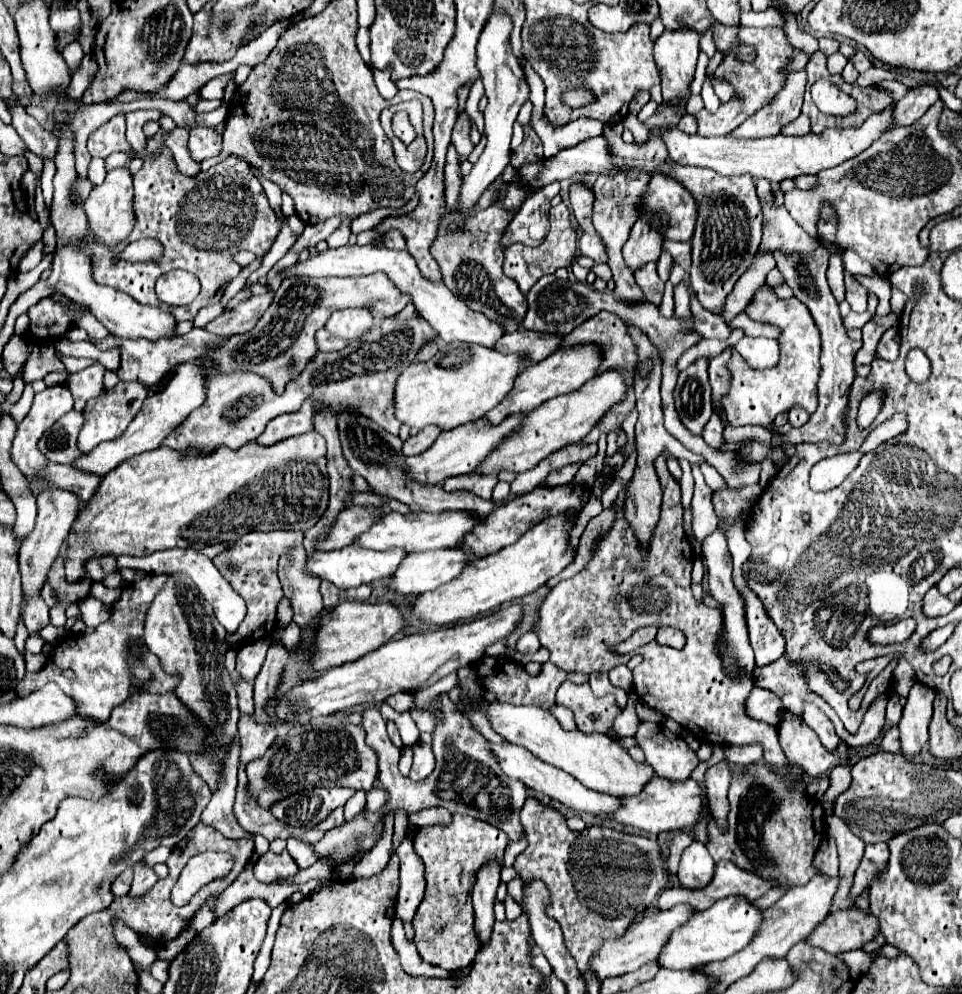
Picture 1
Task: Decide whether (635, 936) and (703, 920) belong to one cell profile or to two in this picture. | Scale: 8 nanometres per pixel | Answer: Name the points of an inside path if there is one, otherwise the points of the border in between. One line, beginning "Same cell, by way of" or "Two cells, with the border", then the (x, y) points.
Two cells, with the border (655, 962), (662, 947), (668, 942), (672, 931), (687, 923), (694, 911)

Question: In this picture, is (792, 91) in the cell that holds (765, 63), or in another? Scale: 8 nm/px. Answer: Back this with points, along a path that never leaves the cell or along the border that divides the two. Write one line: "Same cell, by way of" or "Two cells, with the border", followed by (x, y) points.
Two cells, with the border (745, 121), (756, 111), (765, 107), (770, 102), (770, 99), (780, 92), (780, 89), (784, 87), (787, 76), (792, 74), (792, 71), (805, 68)

